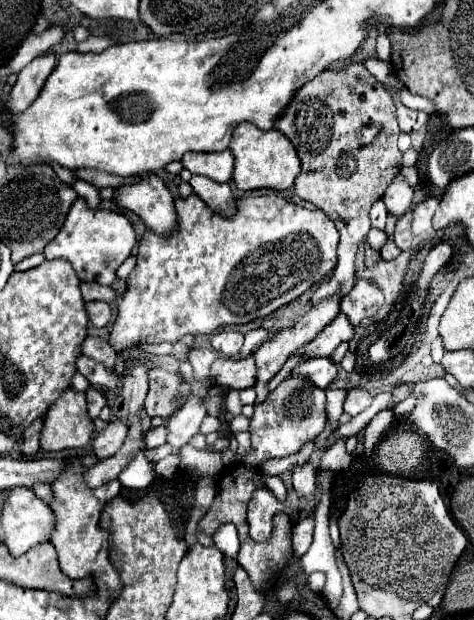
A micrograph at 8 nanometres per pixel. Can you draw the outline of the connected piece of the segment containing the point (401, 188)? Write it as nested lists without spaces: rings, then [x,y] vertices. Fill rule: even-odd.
[[[397,176],[383,194],[387,212],[395,218],[399,218],[411,210],[411,200],[413,200],[413,188],[401,176]]]

